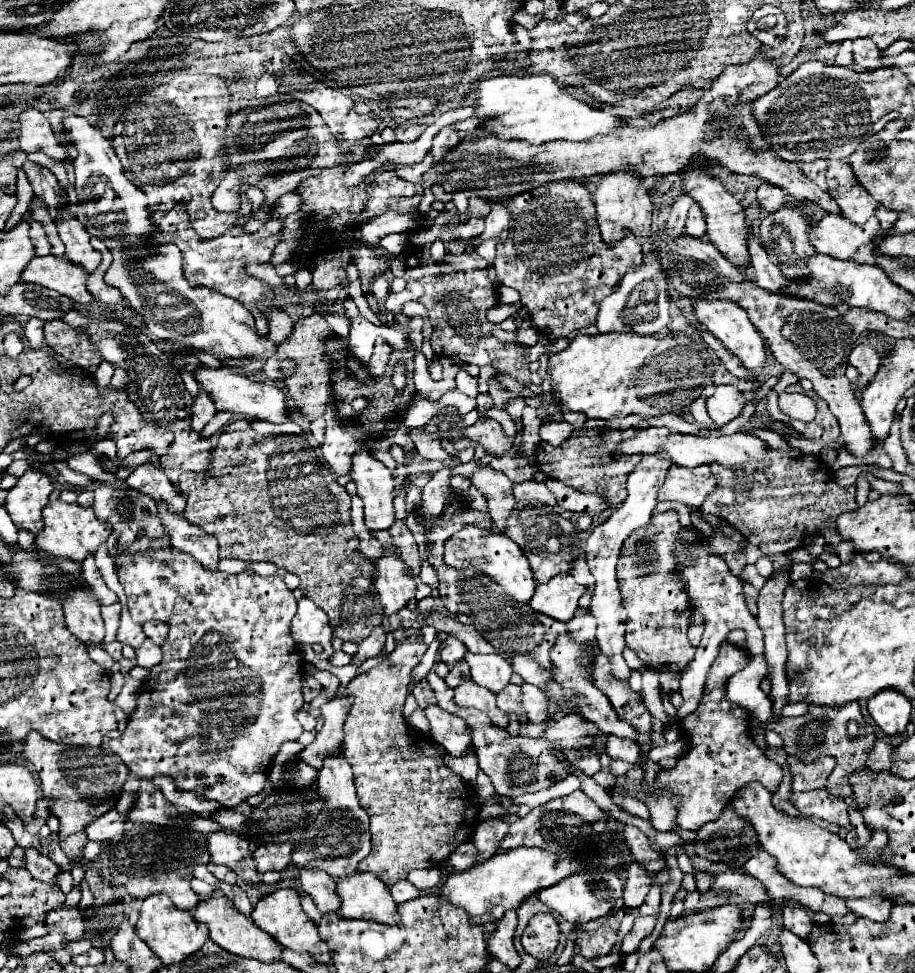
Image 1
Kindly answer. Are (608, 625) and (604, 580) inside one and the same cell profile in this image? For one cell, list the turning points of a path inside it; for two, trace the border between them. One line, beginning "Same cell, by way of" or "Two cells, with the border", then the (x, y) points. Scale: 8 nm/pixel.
Same cell, by way of (608, 603)

